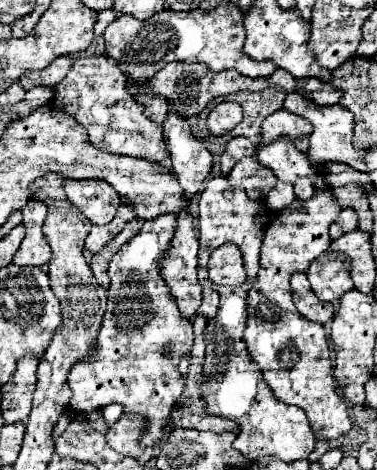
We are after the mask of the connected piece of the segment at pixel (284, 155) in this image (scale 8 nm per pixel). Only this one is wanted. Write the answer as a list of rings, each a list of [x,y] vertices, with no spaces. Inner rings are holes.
[[[280,138],[270,146],[260,146],[256,160],[264,166],[270,166],[274,176],[282,182],[296,182],[298,178],[318,178],[312,164],[308,162],[308,156],[296,150],[288,138]]]

